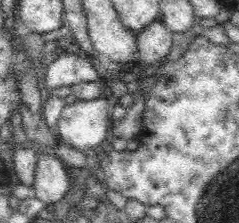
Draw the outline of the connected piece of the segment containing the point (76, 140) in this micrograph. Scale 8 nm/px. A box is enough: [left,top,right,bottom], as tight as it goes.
[57,96,113,151]

